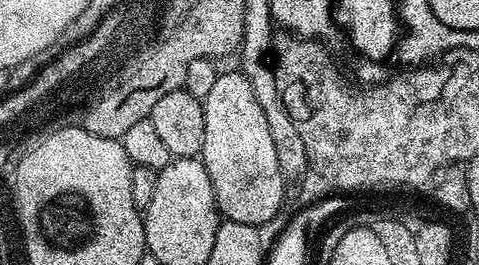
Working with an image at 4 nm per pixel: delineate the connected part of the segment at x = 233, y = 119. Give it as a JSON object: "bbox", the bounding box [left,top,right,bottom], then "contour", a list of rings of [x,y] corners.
{"bbox":[200,71,288,226],"contour":[[[240,71],[234,73],[219,72],[216,84],[204,99],[204,143],[200,159],[206,165],[208,175],[212,179],[214,198],[218,201],[218,212],[225,220],[249,225],[264,226],[275,220],[282,209],[282,196],[288,188],[282,175],[282,168],[276,157],[276,147],[272,143],[272,135],[268,131],[268,119],[264,119],[264,111],[260,103],[256,103],[256,95],[252,91],[252,83]]]}

